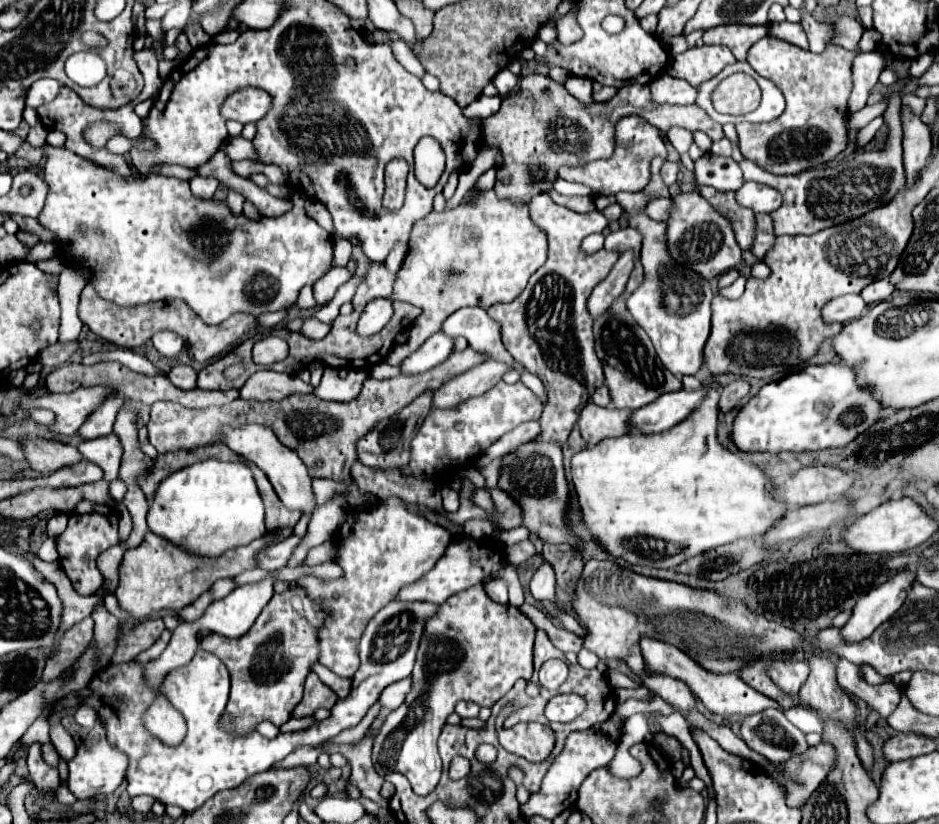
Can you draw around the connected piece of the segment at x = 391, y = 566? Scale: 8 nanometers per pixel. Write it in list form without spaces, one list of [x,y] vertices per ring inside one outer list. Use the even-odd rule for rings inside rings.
[[[384,497],[370,509],[346,511],[346,521],[336,533],[338,551],[334,559],[342,569],[342,577],[324,581],[314,575],[304,575],[296,581],[296,585],[326,613],[318,629],[318,661],[340,677],[352,677],[360,667],[358,645],[370,619],[394,601],[404,585],[422,579],[436,565],[450,537],[448,529],[410,511],[408,503],[400,497]]]

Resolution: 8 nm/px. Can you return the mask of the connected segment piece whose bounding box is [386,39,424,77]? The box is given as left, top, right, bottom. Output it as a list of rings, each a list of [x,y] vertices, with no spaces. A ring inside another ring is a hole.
[[[398,39],[398,41],[386,41],[386,43],[392,47],[392,53],[394,53],[396,61],[398,61],[408,73],[412,73],[412,75],[416,75],[416,77],[422,77],[422,75],[424,75],[424,67],[422,67],[420,61],[414,57],[414,53],[412,53],[410,49],[406,49],[404,43],[400,43],[400,39]]]

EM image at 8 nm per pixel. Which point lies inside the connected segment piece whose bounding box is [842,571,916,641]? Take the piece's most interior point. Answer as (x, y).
(882, 602)

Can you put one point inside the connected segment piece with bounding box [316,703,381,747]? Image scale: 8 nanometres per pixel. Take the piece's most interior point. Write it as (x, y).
(352, 735)

